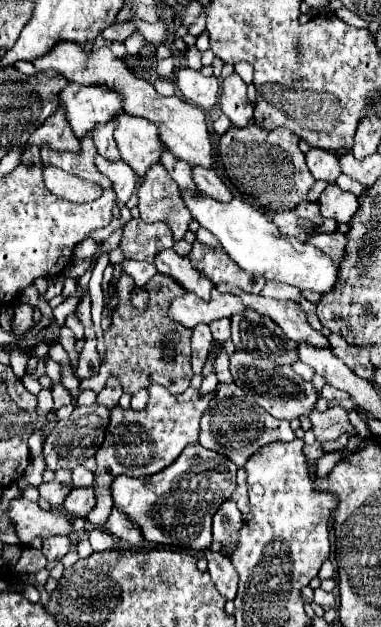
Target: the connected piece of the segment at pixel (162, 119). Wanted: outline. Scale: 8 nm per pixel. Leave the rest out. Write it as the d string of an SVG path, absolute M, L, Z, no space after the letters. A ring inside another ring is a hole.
M59 43L59 47L51 51L51 55L41 55L39 59L33 61L33 65L39 71L45 69L59 71L63 77L79 85L103 83L103 87L111 87L113 91L119 91L119 95L123 95L123 111L129 115L145 117L151 123L155 123L159 127L159 139L163 139L163 143L175 157L187 161L189 165L201 165L201 167L213 165L213 147L207 131L205 113L199 107L189 105L179 97L157 95L153 85L137 77L131 69L127 69L123 61L115 59L109 47L101 47L97 51L87 53L83 51L83 47L75 47L75 43Z

